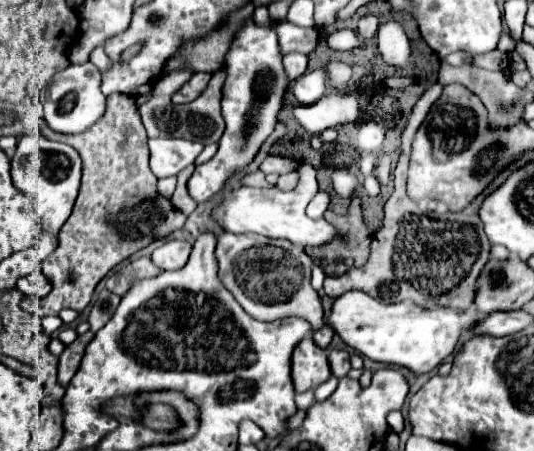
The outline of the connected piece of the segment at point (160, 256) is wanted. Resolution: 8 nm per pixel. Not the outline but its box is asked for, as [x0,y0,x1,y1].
[152,241,192,271]

